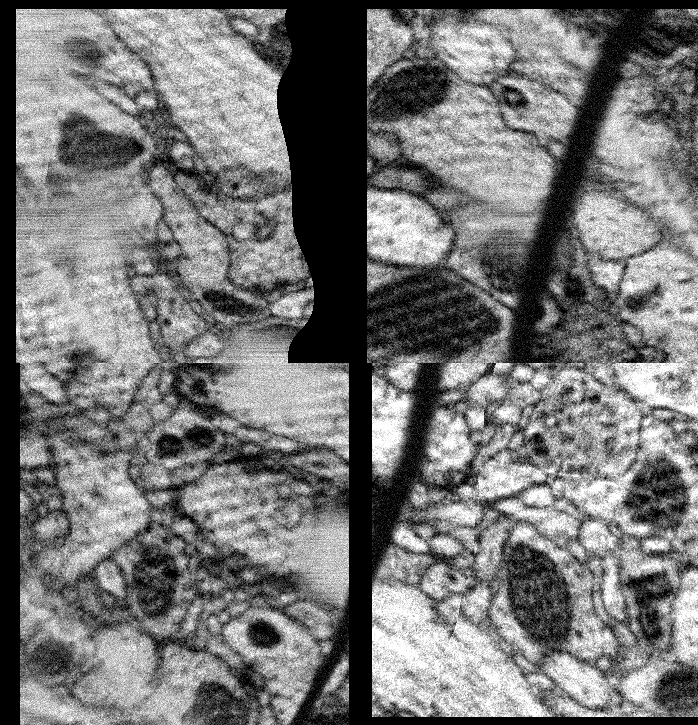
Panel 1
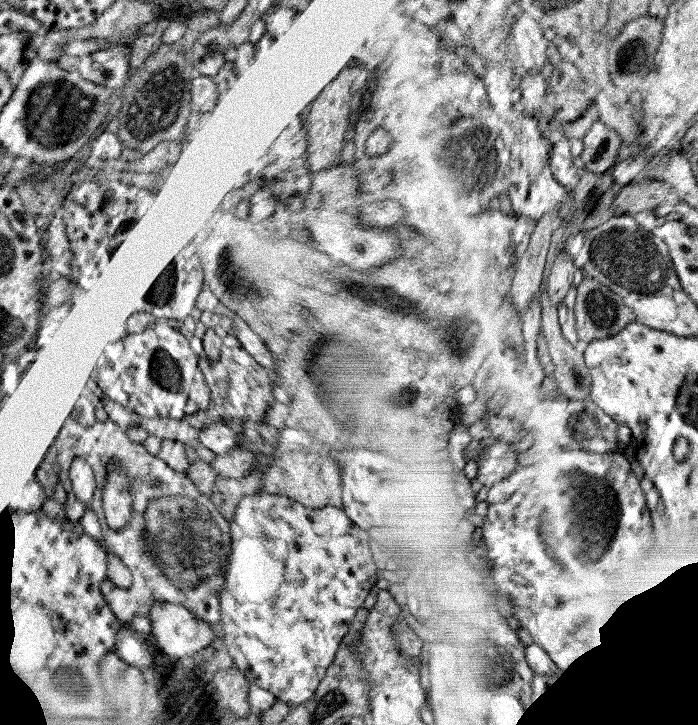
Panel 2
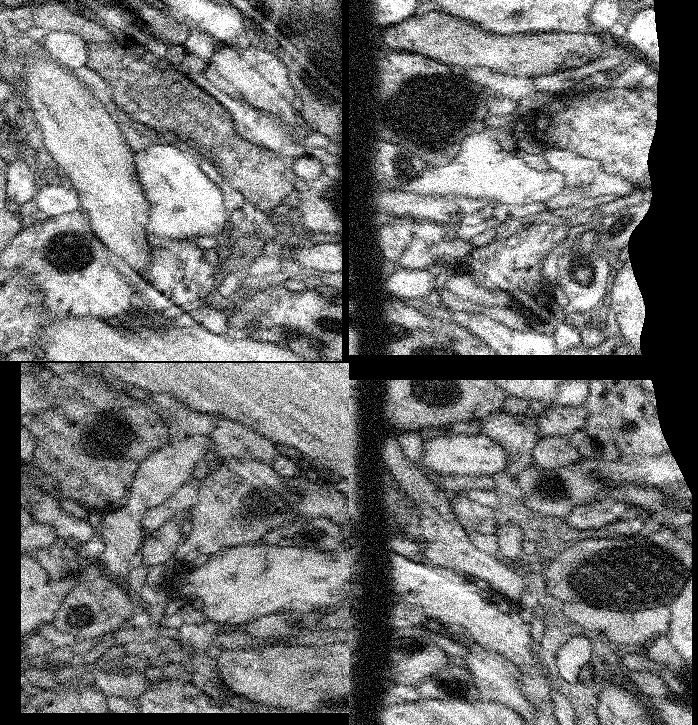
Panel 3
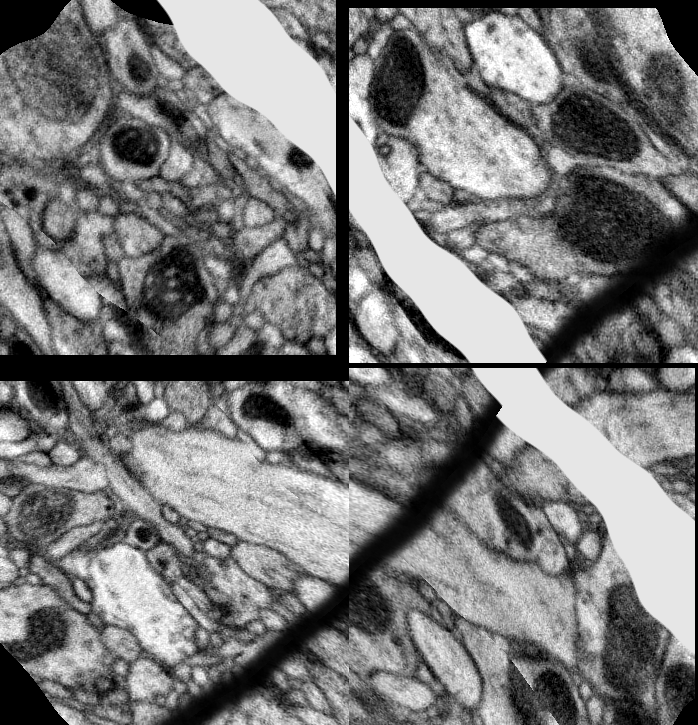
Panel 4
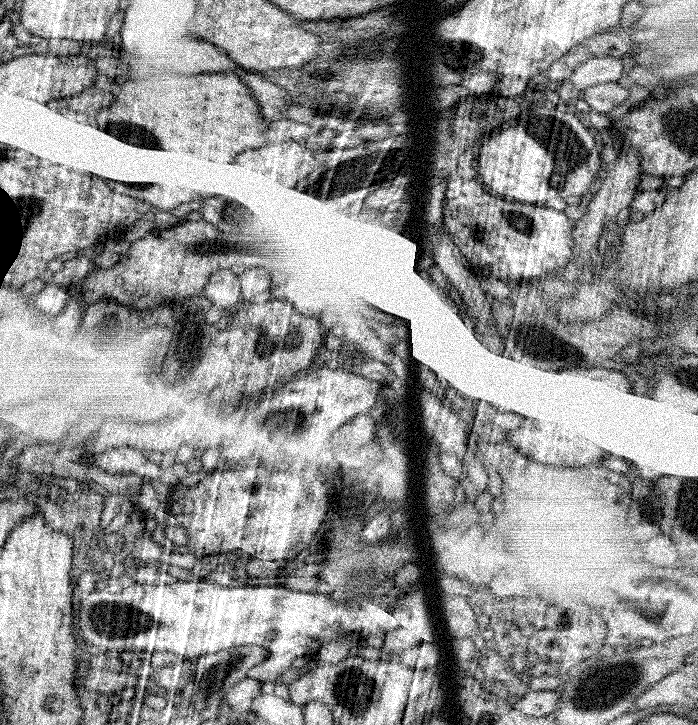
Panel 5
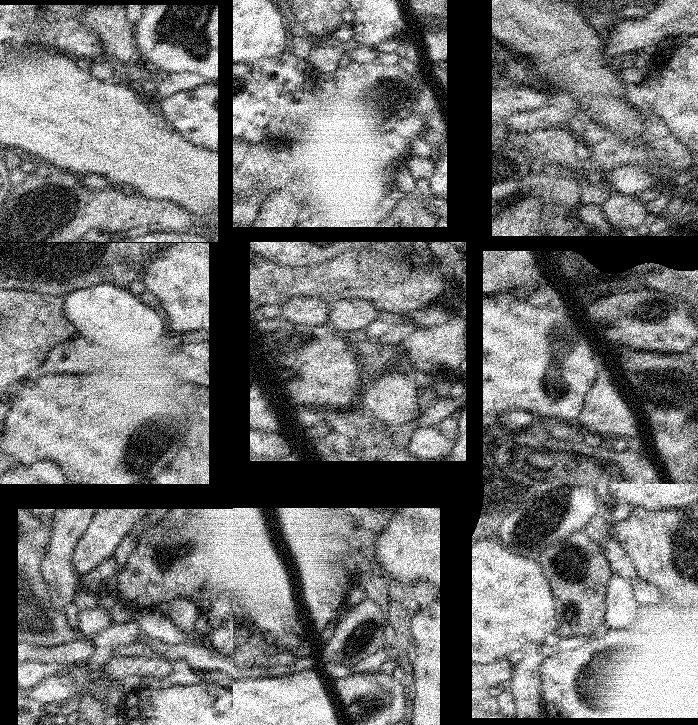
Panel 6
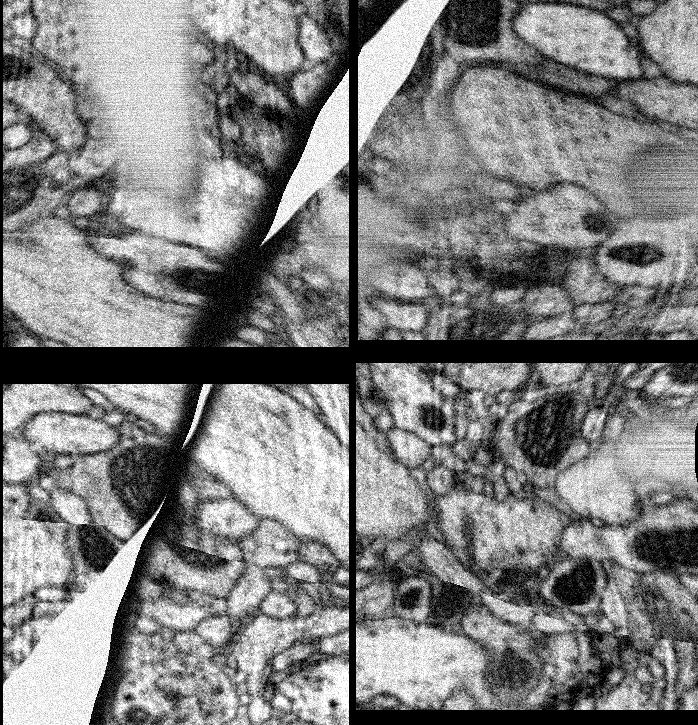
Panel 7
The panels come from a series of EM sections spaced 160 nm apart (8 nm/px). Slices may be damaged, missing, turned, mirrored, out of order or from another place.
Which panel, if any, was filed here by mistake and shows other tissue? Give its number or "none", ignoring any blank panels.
2

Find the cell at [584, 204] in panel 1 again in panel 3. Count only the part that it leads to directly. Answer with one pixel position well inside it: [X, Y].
[258, 76]

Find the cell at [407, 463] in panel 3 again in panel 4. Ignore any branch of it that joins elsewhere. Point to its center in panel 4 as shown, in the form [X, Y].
[0, 426]

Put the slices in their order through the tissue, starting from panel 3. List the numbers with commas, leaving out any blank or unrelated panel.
3, 4, 7, 1, 6, 5

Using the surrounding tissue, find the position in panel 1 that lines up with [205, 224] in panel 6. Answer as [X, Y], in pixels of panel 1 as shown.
[509, 669]

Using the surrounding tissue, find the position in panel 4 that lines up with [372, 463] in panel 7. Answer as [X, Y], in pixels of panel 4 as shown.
[224, 465]

